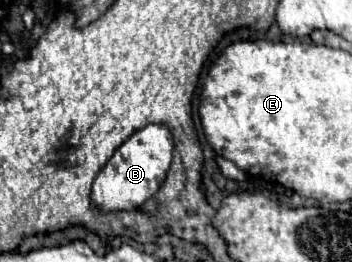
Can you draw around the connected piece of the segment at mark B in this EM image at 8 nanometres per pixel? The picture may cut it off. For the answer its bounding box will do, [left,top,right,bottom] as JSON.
[91,124,173,212]

